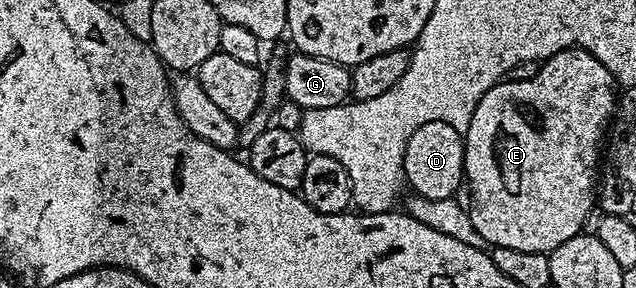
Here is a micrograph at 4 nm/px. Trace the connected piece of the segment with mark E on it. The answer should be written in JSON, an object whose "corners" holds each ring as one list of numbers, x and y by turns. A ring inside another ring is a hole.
{"corners":[[580,48,562,49,556,55,547,57,541,62,539,70,532,79,512,82,503,79,497,85,486,92,480,99,476,111,472,115,472,123,464,135,466,146,466,168,464,170,464,181,470,185,470,201,468,208,470,218,480,231,480,235,486,240,487,246,512,247,512,251,536,251,549,255,560,243,568,243,577,233,583,232,586,220,590,217,590,208,596,205,596,186,600,181,600,158,604,153,604,142,608,137,608,130,612,124,612,118,616,112,616,82,614,76,588,51]]}

